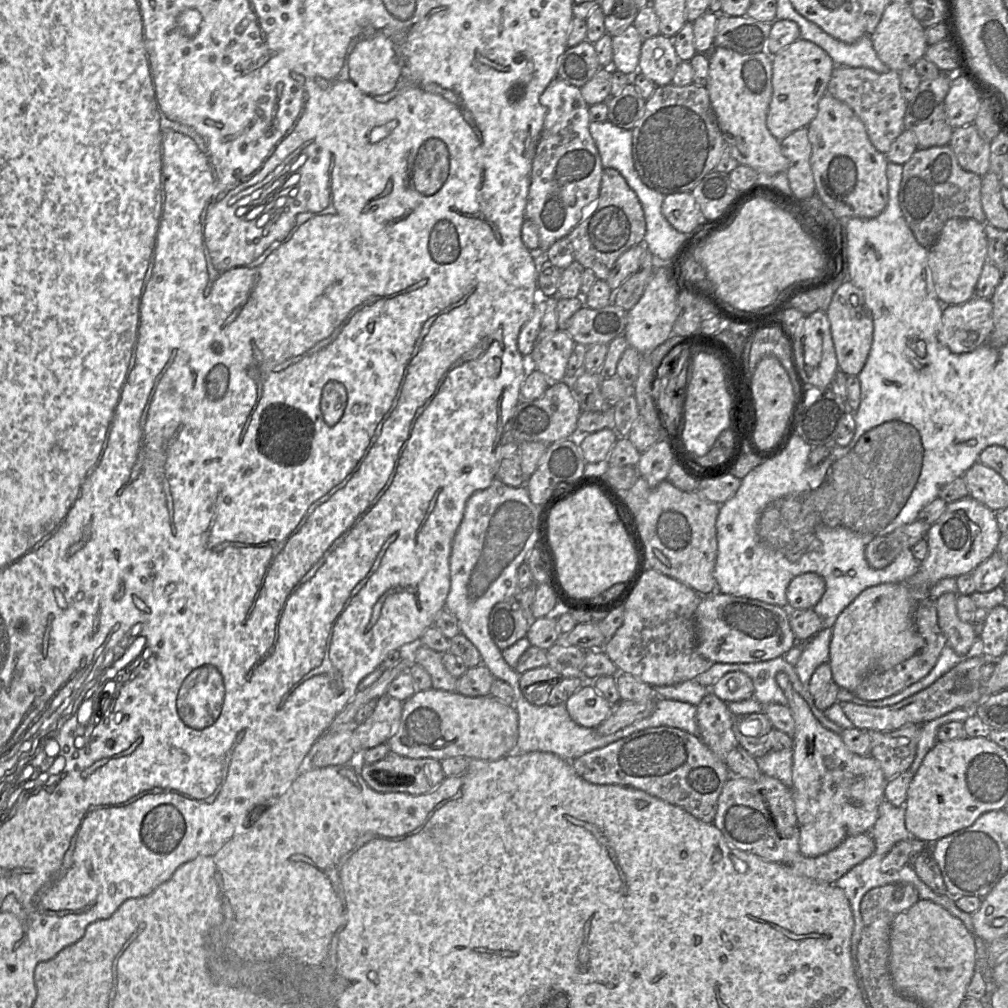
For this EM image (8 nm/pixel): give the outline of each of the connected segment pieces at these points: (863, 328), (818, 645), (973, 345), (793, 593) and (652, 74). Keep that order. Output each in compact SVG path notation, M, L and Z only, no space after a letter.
M842 279L826 310L838 368L845 375L858 376L867 361L873 341L873 317L861 289Z
M824 628L803 645L801 656L794 666L804 687L809 687L815 670L824 662L829 662L832 628Z
M973 297L959 305L944 305L938 340L954 354L974 351L987 343L994 328L989 298Z
M807 572L795 577L789 584L786 597L789 609L813 609L826 591L822 576Z
M658 34L643 41L638 72L644 74L656 86L665 86L672 82L680 62L682 60L675 52L673 38Z

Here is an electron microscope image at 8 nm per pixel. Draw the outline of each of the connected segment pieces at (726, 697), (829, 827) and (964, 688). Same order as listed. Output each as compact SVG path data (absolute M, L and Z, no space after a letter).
M729 672L711 687L711 693L725 703L741 702L753 698L754 685L747 674Z
M778 672L776 681L788 699L796 725L791 737L791 790L800 831L800 852L806 857L818 857L835 849L847 837L871 830L878 818L879 806L885 800L888 780L876 759L851 752L839 734L818 722L785 672Z
M976 656L962 661L930 687L914 694L901 702L888 707L875 708L857 705L853 702L841 703L844 713L853 726L864 730L892 731L906 724L924 724L949 712L962 708L974 708L983 700L982 667L990 660L985 656Z

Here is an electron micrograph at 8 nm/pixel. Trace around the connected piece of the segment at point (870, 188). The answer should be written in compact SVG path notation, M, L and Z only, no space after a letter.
M825 93L818 105L817 116L811 121L808 138L812 145L810 165L815 180L816 194L840 221L850 218L871 219L880 215L888 203L886 154L880 153L871 143L866 128L854 111L844 102Z

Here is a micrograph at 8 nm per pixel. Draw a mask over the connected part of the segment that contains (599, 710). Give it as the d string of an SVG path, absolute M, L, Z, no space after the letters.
M586 682L565 705L572 720L586 728L596 728L613 711L613 706L596 690L593 682Z

